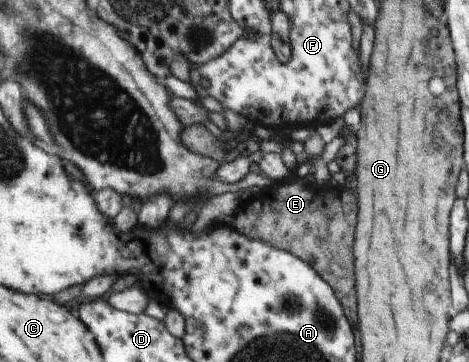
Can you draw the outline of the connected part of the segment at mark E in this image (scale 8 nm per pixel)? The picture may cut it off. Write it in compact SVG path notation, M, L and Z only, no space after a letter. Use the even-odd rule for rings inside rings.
M289 173L282 180L252 190L248 198L239 200L231 225L247 237L291 251L304 259L332 289L339 291L339 299L343 299L343 307L347 307L347 319L357 323L351 255L355 213L355 195L351 189L333 187L329 180L324 184L306 184L304 178L292 178Z

